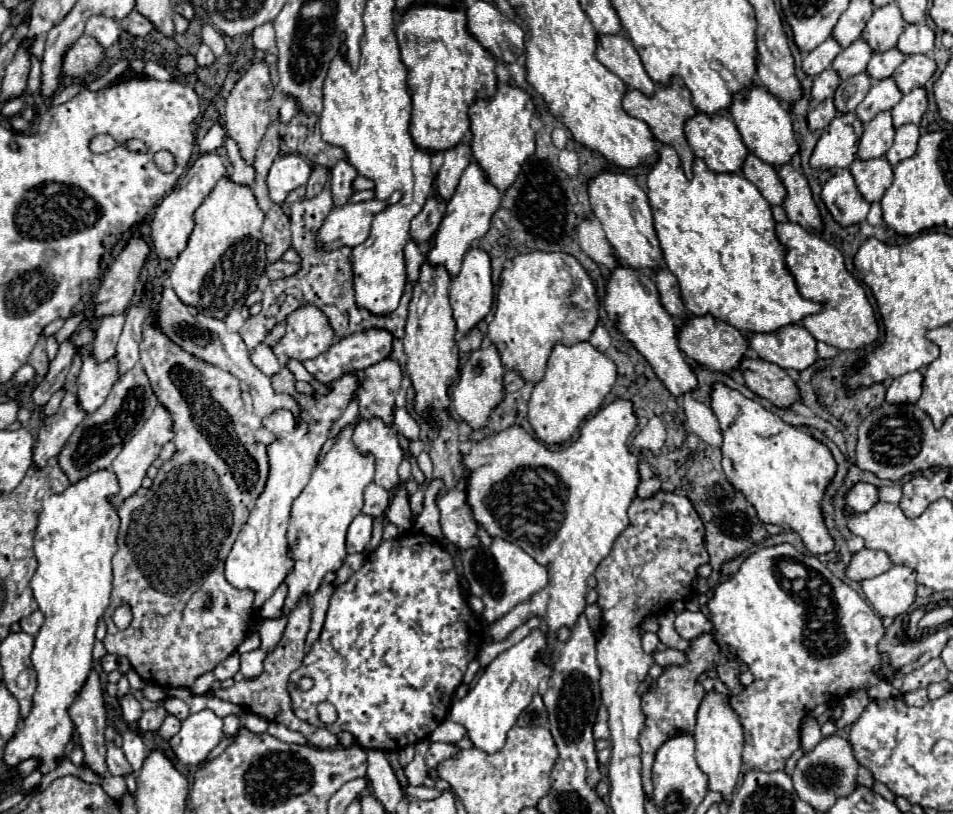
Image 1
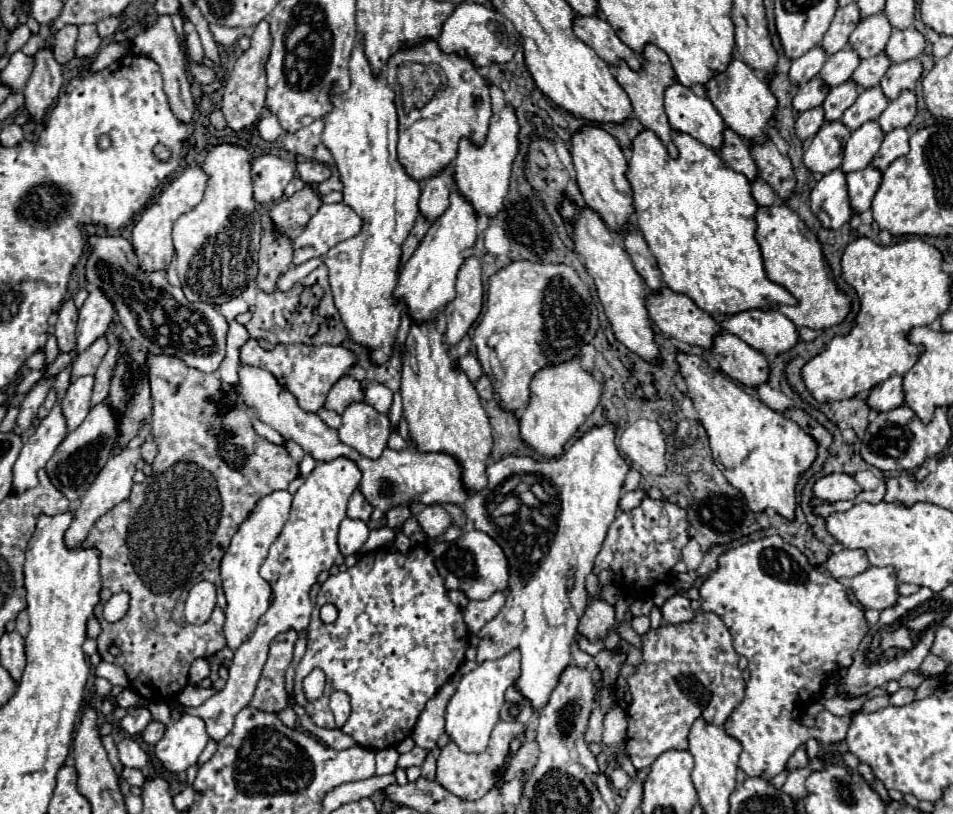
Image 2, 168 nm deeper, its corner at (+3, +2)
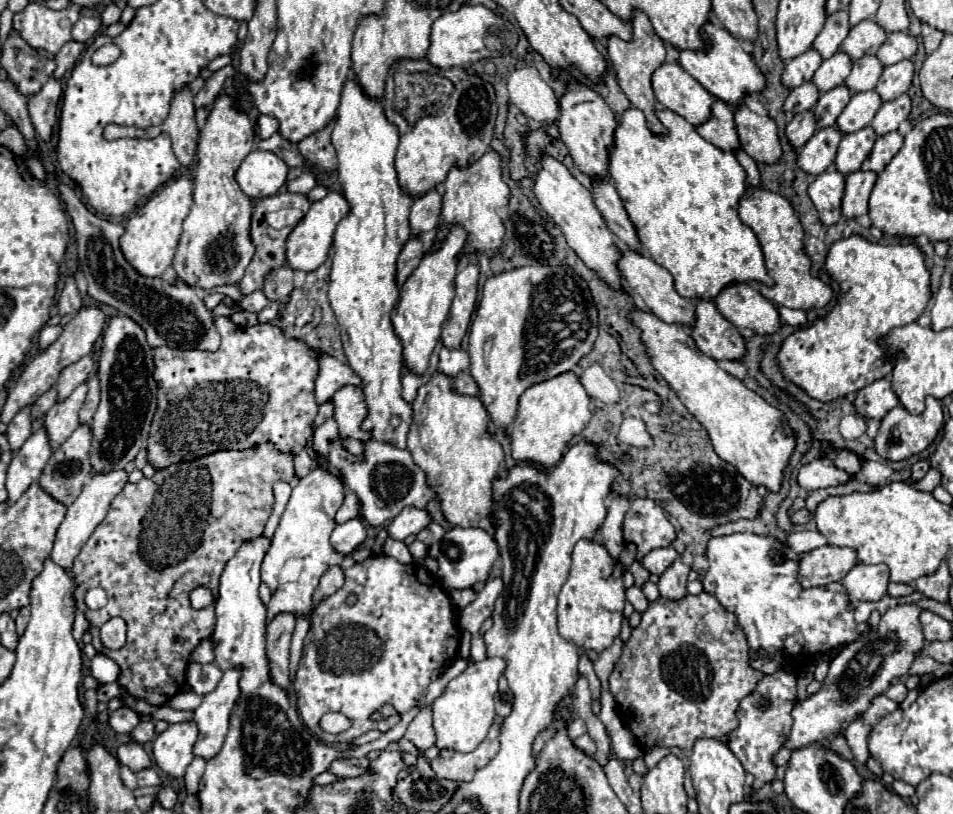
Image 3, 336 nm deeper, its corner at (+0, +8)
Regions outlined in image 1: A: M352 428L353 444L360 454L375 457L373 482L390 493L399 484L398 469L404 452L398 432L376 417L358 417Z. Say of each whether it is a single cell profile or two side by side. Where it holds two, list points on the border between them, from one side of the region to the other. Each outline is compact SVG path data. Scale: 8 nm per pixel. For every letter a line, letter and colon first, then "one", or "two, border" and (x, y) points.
A: one

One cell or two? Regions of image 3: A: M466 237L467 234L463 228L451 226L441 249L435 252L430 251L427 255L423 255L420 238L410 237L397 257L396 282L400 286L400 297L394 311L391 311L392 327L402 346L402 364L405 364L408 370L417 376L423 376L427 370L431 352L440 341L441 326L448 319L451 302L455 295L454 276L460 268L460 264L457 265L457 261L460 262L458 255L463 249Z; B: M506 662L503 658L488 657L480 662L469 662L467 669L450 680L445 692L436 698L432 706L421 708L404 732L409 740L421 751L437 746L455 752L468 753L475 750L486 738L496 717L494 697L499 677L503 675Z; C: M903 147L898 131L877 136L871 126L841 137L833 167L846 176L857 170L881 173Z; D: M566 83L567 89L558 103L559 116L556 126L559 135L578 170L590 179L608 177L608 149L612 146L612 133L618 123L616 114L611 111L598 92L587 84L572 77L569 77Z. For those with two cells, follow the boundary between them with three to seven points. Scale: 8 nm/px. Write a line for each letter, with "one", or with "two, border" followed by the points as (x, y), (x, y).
A: two, border (424, 255), (413, 271), (401, 287)
B: two, border (431, 706), (432, 728), (435, 737), (434, 745)
C: two, border (878, 137), (860, 165), (860, 169)
D: one

